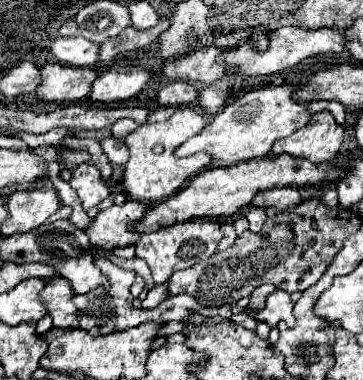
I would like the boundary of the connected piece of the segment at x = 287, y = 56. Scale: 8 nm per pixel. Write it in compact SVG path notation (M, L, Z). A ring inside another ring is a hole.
M287 26L287 28L279 28L275 32L271 32L271 44L267 48L267 52L259 54L251 44L241 44L239 48L221 54L221 62L225 62L227 66L235 68L237 72L255 76L255 74L273 74L279 70L285 70L289 66L299 64L301 60L309 58L309 56L317 56L323 52L341 52L347 44L347 38L343 32L335 30L335 28L319 28L319 30L309 30L305 26Z

